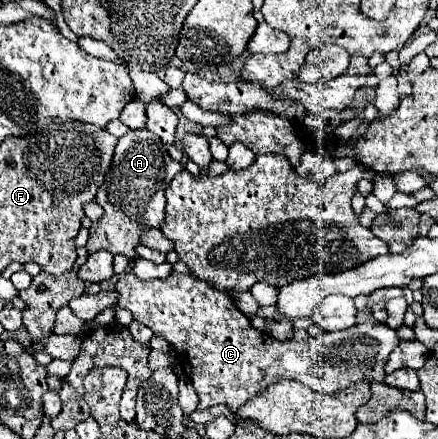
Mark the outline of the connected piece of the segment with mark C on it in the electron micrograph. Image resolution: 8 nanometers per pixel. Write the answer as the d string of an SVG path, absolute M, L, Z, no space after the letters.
M174 271L166 279L152 281L140 281L136 275L124 273L116 283L116 291L120 293L118 305L174 347L178 363L200 397L200 409L226 405L230 413L236 413L244 401L264 393L282 379L296 379L324 395L332 395L362 379L368 383L384 381L384 363L400 343L394 329L372 319L358 319L358 325L346 331L324 333L318 339L278 341L264 331L256 331L230 295L196 281L192 275Z

